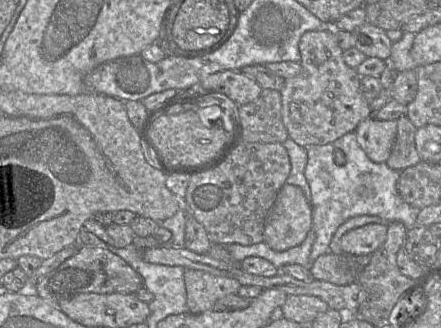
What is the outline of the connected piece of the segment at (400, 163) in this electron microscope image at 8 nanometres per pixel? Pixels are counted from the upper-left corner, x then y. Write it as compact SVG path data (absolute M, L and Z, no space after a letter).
M403 115L397 120L397 135L387 165L394 170L402 171L422 161L415 145L417 128L410 119Z

